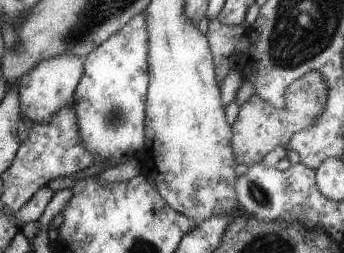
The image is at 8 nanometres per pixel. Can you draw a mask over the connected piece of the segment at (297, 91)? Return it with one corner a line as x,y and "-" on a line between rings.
316,71
296,79
285,92
285,106
277,109
271,104
261,99
258,95
252,95
249,100
239,106
239,115
232,124
235,129
235,136
232,139
231,148
234,150
235,159
238,164
246,164
251,167
253,164
260,163
262,158
272,152
276,146
280,145
288,148
290,138
309,128
316,122
316,118
323,111
327,98
328,87
325,78

